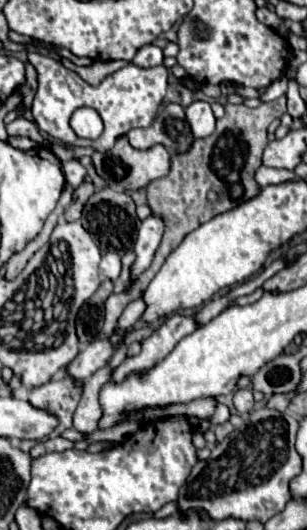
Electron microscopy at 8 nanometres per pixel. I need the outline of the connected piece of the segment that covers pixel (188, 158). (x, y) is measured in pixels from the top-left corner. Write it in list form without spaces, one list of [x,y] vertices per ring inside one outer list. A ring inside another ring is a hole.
[[[285,96],[273,100],[273,102],[263,102],[257,108],[247,108],[247,106],[235,106],[235,104],[225,104],[225,116],[217,120],[215,132],[205,140],[199,138],[193,142],[189,152],[179,154],[171,162],[171,172],[163,178],[153,180],[147,186],[147,204],[151,210],[165,220],[165,234],[161,240],[159,250],[155,252],[155,258],[151,266],[135,278],[135,282],[121,294],[111,294],[105,302],[107,314],[105,314],[105,324],[99,330],[97,338],[107,340],[111,332],[117,326],[119,316],[123,310],[139,298],[139,294],[147,288],[151,278],[159,272],[163,266],[165,258],[183,242],[187,234],[197,230],[203,222],[209,222],[211,218],[225,214],[227,210],[233,210],[235,206],[241,206],[243,202],[255,198],[259,194],[261,186],[255,182],[255,170],[261,166],[263,150],[267,146],[267,128],[275,118],[281,118],[287,110],[285,106]]]

